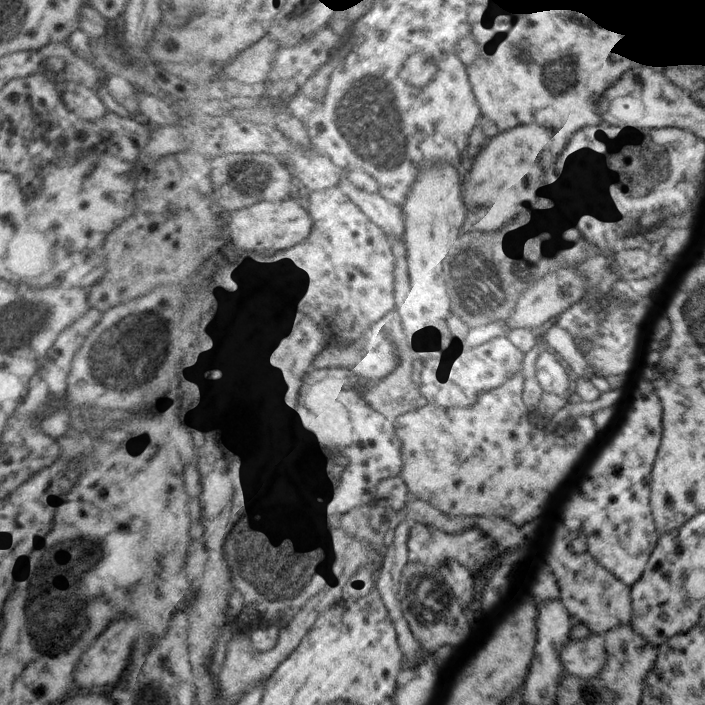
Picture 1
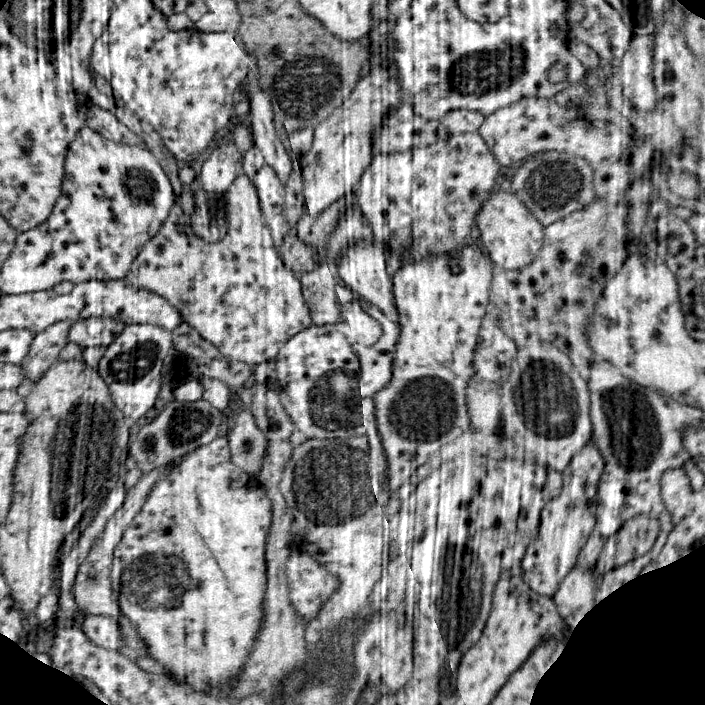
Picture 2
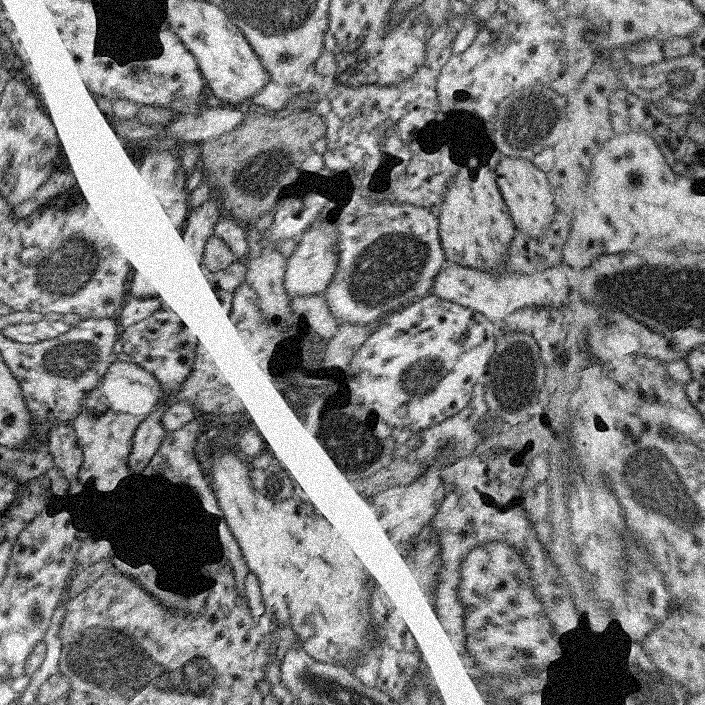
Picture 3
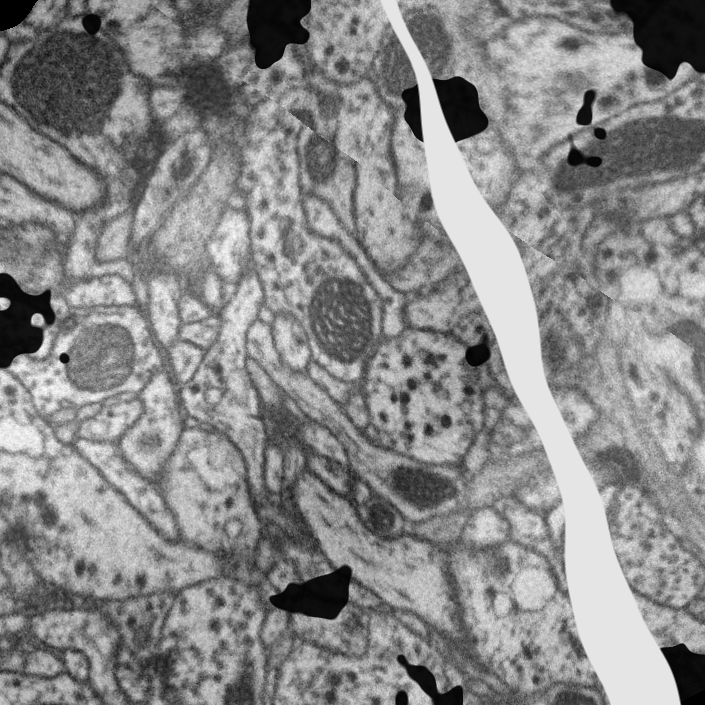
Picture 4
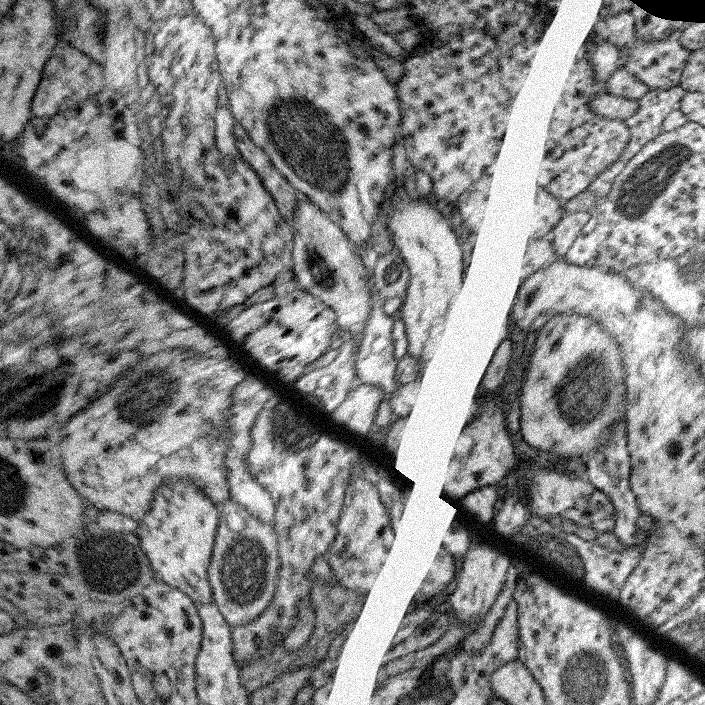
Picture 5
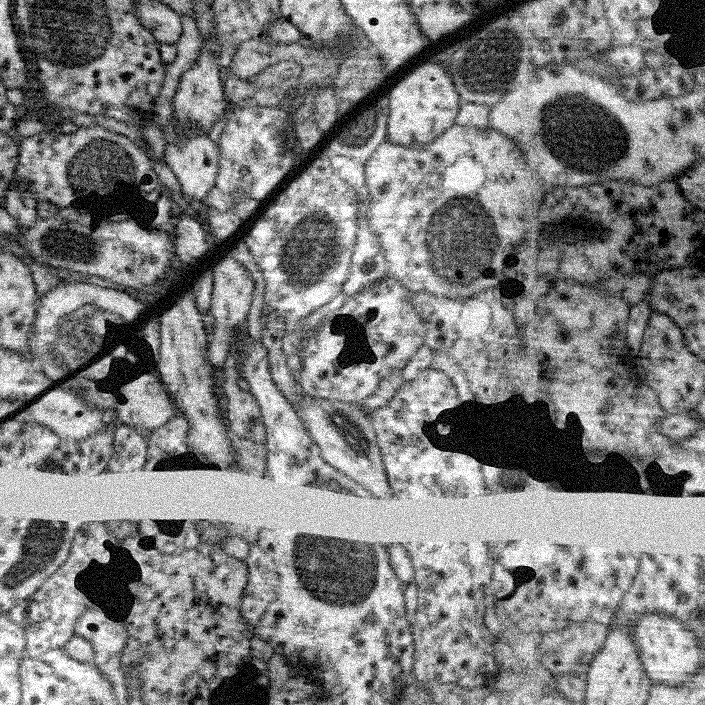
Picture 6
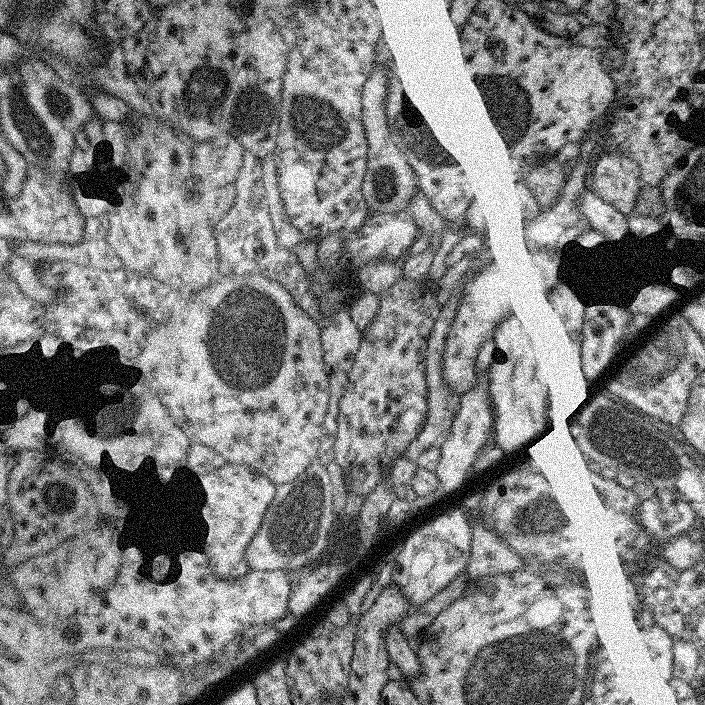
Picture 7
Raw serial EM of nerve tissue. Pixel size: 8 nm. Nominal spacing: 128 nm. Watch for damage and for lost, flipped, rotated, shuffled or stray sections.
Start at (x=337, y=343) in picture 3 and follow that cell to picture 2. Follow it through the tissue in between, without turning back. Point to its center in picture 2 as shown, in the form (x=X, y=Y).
(x=320, y=289)

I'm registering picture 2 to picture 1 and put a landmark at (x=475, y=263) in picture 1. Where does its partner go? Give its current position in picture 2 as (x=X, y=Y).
(x=319, y=75)

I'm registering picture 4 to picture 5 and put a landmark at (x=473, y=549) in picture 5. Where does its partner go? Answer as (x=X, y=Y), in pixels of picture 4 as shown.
(x=173, y=275)

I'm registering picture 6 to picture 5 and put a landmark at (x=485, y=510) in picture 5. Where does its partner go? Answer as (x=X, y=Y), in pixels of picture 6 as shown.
(x=173, y=234)

